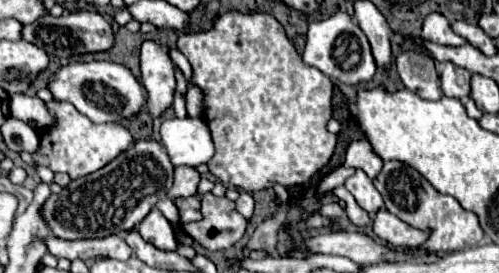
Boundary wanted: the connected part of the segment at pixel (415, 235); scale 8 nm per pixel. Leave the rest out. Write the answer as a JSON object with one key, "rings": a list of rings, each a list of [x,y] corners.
{"rings":[[[379,210],[375,214],[373,232],[375,232],[375,236],[379,236],[381,240],[389,242],[395,248],[419,246],[421,242],[425,242],[425,236],[429,236],[429,232],[421,232],[421,230],[411,228],[409,224],[397,220],[397,216],[393,216],[387,210]]]}

